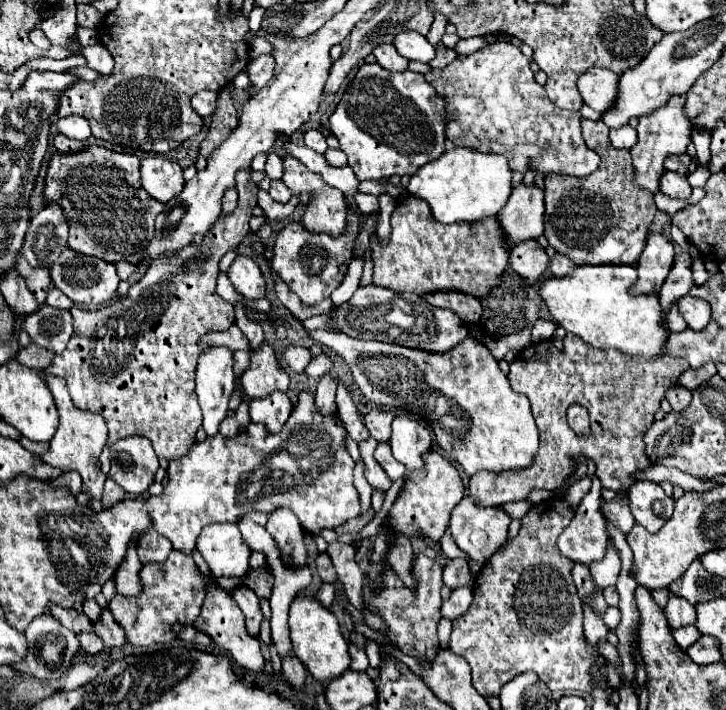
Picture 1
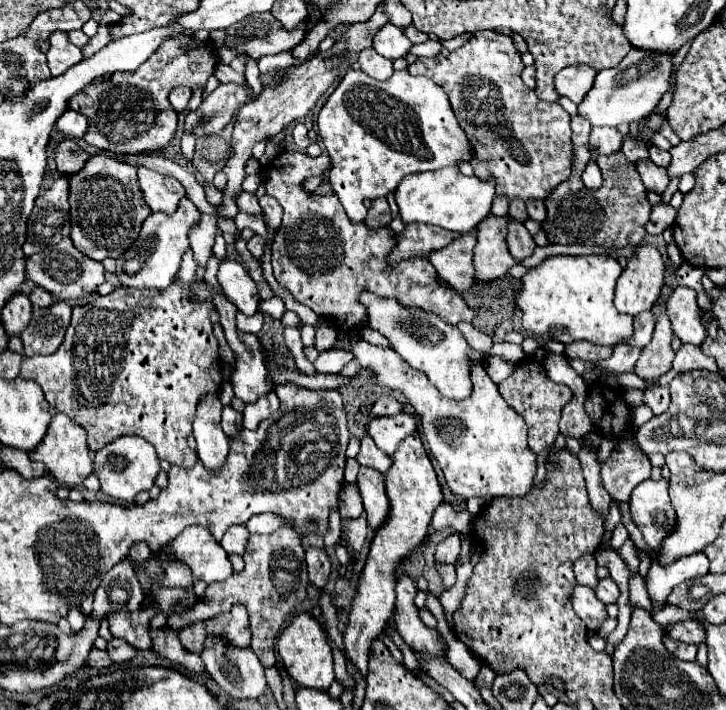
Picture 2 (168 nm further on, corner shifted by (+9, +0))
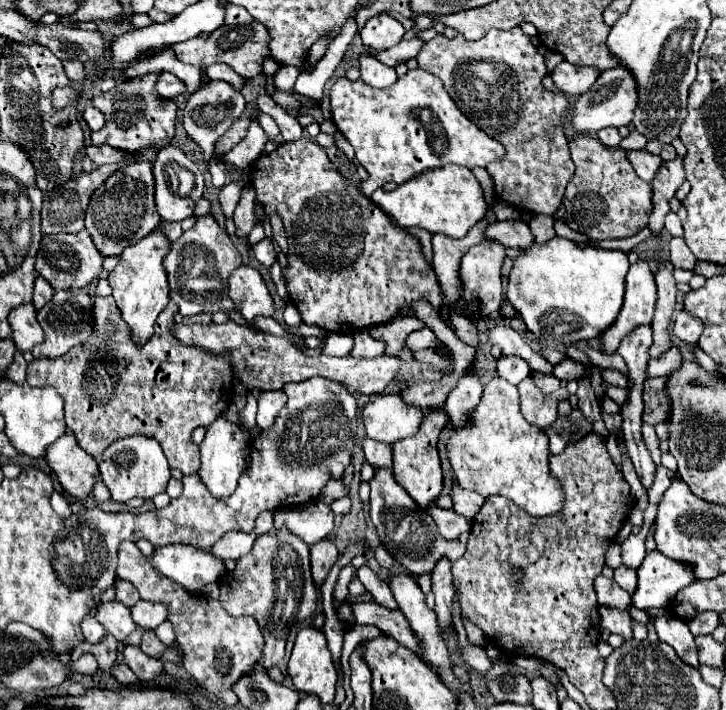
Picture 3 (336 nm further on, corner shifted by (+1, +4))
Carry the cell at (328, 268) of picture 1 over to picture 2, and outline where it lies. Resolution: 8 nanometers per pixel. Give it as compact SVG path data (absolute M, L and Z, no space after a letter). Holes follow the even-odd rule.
M281 150L261 168L261 174L267 178L267 194L283 206L283 222L273 238L271 256L275 280L317 316L339 322L341 332L361 328L367 322L367 310L359 302L361 292L395 298L405 308L421 308L453 326L471 322L475 312L465 304L461 294L437 280L437 272L427 258L409 258L389 264L389 252L397 244L389 228L373 230L365 222L351 222L337 196L315 196L303 190L301 184L305 178L325 174L327 168L327 154L311 158L305 152L293 150Z

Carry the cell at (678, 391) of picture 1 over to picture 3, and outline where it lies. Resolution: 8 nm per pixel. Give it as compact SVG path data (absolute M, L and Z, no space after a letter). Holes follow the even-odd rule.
M647 378L643 388L643 422L655 426L669 418L669 398L665 396L665 378Z

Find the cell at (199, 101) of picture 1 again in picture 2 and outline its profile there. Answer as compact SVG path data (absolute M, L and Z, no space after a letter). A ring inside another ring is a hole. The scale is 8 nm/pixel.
M177 86L177 88L173 88L173 90L169 92L169 102L171 102L171 106L173 106L177 112L181 112L181 110L187 108L189 98L191 98L191 88L187 88L187 86Z

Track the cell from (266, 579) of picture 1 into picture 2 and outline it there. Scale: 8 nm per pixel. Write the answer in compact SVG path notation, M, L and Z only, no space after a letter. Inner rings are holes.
M287 528L285 534L273 532L269 536L255 536L247 542L247 552L243 554L245 568L237 574L231 574L225 582L209 584L205 590L205 596L195 604L193 610L171 614L165 622L167 628L183 628L191 622L213 618L215 614L227 612L233 604L243 604L249 612L251 620L251 632L253 632L253 652L261 660L265 668L271 668L275 658L275 640L281 634L281 628L285 626L287 618L293 614L293 610L307 598L307 566L305 566L305 550L301 546L301 538L295 530Z

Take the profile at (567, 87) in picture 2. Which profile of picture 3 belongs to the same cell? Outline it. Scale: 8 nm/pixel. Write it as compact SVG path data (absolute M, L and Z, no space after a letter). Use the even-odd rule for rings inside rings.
M561 62L555 72L551 74L555 86L569 96L581 96L581 92L587 92L591 84L597 80L599 72L597 68L585 68L585 66L573 66L569 62Z

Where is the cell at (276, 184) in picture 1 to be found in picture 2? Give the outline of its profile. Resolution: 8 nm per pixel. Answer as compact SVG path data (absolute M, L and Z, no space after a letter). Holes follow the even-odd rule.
M263 196L263 198L259 200L259 206L261 206L263 220L267 222L267 226L269 226L273 232L277 232L277 228L279 228L279 224L281 224L281 216L283 216L279 202L273 200L271 196Z

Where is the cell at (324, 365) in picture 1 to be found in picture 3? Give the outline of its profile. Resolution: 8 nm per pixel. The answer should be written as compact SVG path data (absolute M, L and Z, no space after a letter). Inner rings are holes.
M361 330L355 334L355 344L353 344L353 352L349 352L349 356L357 356L357 358L373 358L373 356L381 356L385 352L385 344L379 340L373 340L369 336L369 330Z

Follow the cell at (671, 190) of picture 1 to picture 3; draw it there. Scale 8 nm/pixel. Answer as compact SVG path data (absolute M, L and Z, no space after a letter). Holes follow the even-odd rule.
M631 150L631 152L627 152L627 158L633 164L637 176L643 178L645 182L651 182L653 176L657 176L657 168L661 168L661 164L663 164L663 160L659 156L651 154L647 150L637 150L637 152Z

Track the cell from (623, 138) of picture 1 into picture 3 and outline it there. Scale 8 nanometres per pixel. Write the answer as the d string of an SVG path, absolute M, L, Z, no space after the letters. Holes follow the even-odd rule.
M603 128L601 132L597 132L597 138L599 138L601 144L605 144L605 146L619 146L619 142L623 140L617 128Z

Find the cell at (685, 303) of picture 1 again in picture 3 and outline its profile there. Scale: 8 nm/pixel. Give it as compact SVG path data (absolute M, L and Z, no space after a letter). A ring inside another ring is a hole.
M681 310L673 322L673 334L683 340L683 342L697 342L701 332L703 332L705 324L701 324L701 320L697 320L697 316L689 316L689 312Z

